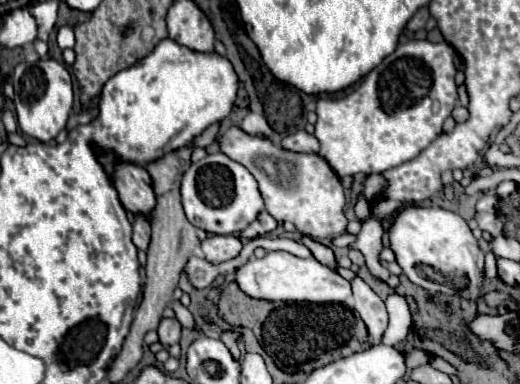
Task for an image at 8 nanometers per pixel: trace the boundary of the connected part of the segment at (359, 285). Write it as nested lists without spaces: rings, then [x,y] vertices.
[[[355,277],[351,281],[351,287],[353,299],[350,308],[357,312],[361,319],[365,321],[365,325],[369,329],[371,343],[379,345],[381,339],[383,339],[383,333],[387,329],[387,323],[389,323],[387,311],[385,311],[385,303],[359,277]]]

